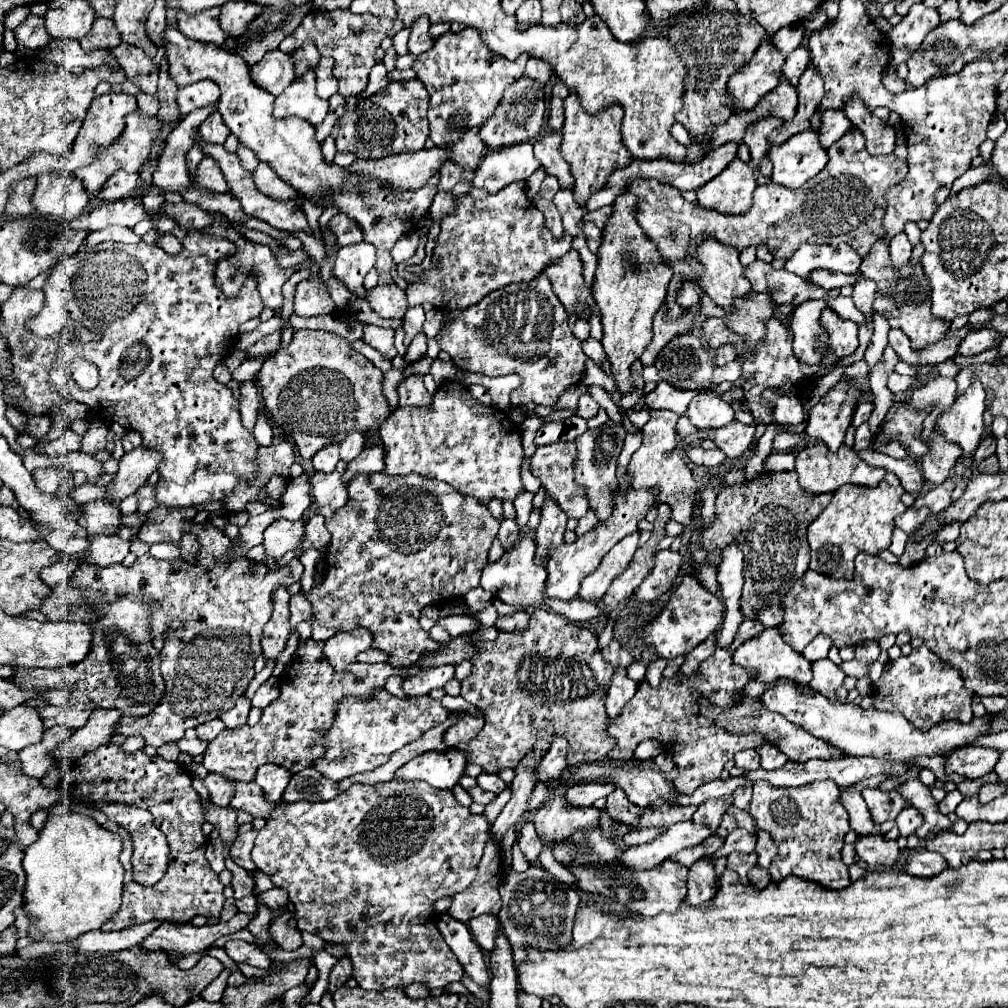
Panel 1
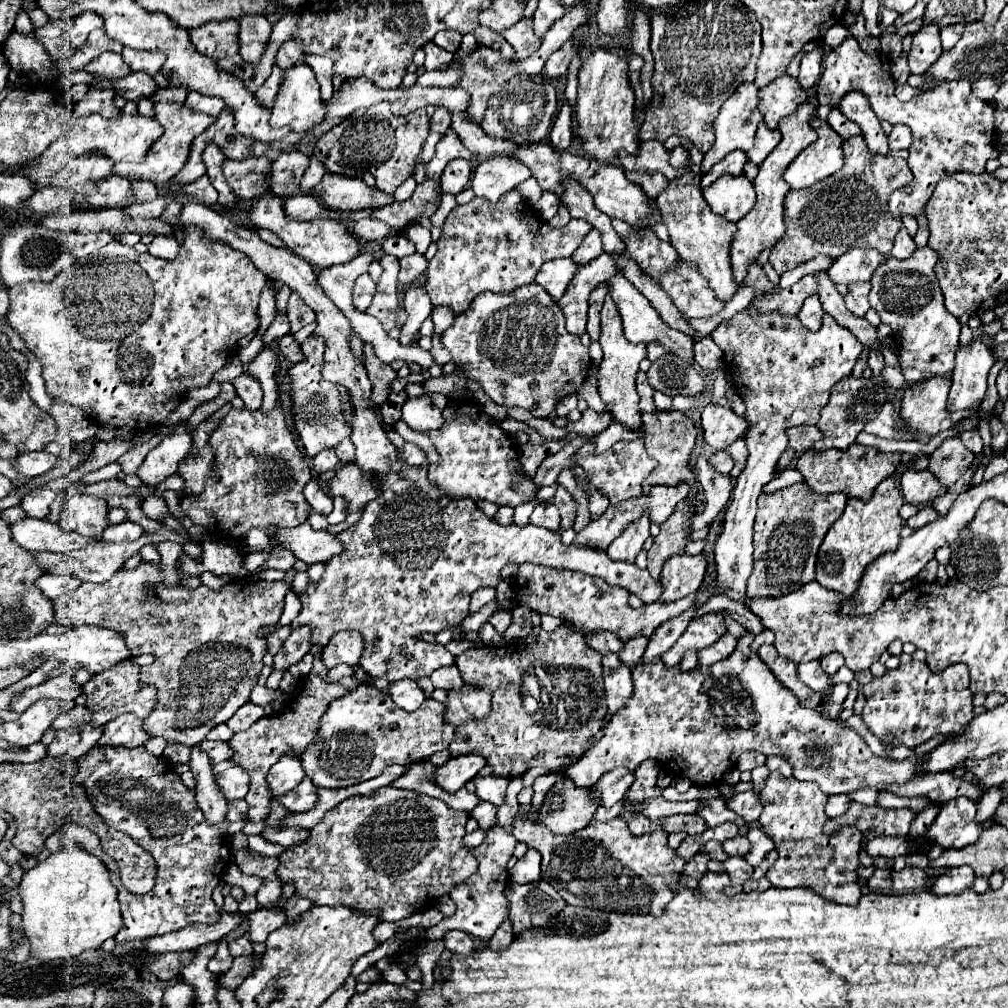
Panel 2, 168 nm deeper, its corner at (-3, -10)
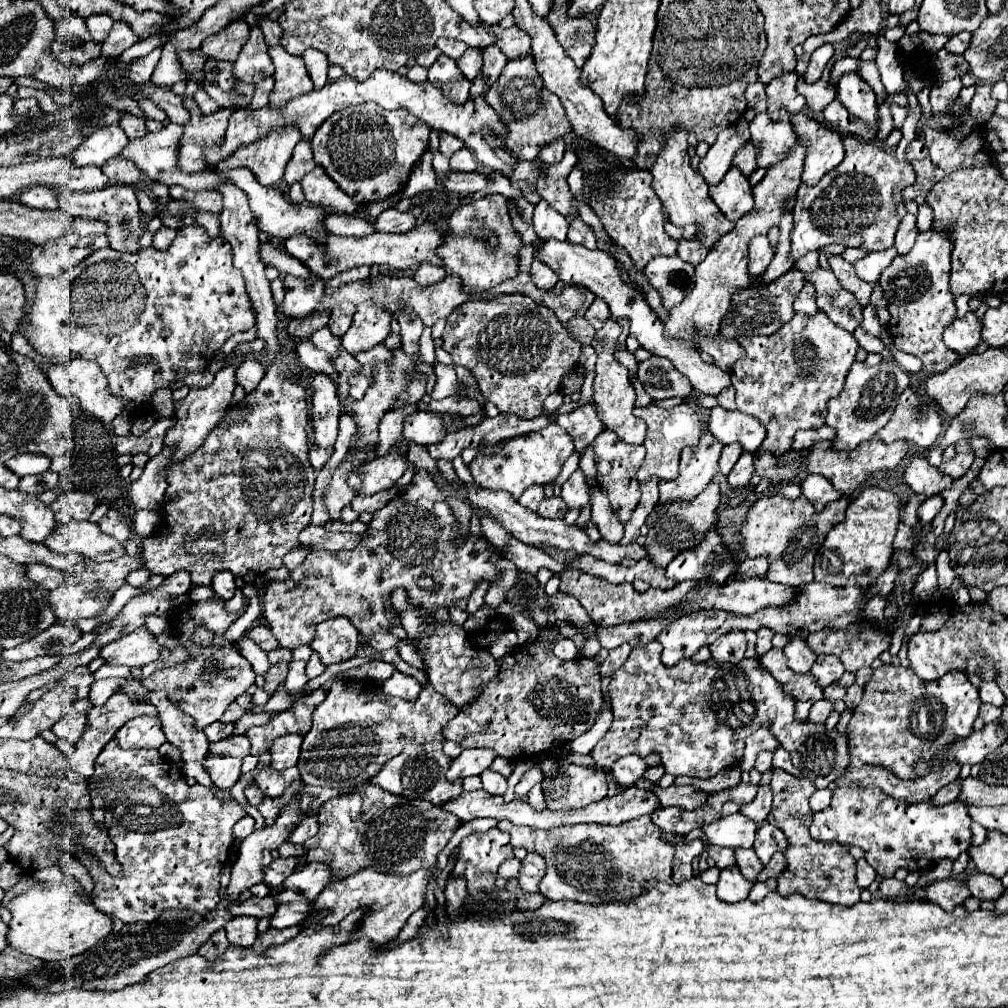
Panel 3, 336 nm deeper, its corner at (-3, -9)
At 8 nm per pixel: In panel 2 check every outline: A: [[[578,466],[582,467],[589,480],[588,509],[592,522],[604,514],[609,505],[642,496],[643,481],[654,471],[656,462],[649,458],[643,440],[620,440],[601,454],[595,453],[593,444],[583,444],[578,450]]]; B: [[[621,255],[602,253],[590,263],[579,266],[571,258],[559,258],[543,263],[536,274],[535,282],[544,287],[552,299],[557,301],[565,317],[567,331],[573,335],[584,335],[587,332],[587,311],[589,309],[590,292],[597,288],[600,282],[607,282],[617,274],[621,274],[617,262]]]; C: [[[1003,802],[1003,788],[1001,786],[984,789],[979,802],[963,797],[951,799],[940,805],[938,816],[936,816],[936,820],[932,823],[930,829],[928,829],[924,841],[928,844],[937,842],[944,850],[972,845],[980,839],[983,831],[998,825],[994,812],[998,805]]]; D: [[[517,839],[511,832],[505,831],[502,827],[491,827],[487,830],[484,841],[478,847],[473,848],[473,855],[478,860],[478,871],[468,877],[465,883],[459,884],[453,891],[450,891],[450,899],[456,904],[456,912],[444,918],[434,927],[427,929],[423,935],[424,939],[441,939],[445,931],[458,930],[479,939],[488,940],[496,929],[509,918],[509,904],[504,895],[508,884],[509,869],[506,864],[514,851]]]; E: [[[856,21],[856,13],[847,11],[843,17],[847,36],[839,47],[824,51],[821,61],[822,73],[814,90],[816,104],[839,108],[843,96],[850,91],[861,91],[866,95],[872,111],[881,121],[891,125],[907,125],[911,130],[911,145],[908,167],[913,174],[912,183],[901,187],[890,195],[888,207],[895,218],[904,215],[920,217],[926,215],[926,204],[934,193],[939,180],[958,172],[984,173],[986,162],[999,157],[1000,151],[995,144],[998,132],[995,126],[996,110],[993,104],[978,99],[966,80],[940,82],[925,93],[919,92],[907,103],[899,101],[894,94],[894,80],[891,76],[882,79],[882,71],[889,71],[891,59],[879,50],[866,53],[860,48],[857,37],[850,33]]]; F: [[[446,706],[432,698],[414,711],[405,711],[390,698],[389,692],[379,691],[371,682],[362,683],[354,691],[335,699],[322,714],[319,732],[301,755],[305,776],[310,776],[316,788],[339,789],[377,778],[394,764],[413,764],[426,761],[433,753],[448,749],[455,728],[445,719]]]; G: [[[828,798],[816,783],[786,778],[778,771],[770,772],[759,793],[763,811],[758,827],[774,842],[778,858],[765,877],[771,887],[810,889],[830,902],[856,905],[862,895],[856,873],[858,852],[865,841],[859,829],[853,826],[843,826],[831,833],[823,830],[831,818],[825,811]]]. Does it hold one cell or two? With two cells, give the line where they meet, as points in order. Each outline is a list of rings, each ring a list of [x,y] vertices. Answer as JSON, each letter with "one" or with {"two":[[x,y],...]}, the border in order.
{"A":{"two":[[589,484],[603,494],[609,504]]},"B":{"two":[[579,266],[562,296],[557,301]]},"C":{"two":[[977,802],[976,817],[980,821],[993,816]]},"D":"one","E":"one","F":"one","G":"one"}

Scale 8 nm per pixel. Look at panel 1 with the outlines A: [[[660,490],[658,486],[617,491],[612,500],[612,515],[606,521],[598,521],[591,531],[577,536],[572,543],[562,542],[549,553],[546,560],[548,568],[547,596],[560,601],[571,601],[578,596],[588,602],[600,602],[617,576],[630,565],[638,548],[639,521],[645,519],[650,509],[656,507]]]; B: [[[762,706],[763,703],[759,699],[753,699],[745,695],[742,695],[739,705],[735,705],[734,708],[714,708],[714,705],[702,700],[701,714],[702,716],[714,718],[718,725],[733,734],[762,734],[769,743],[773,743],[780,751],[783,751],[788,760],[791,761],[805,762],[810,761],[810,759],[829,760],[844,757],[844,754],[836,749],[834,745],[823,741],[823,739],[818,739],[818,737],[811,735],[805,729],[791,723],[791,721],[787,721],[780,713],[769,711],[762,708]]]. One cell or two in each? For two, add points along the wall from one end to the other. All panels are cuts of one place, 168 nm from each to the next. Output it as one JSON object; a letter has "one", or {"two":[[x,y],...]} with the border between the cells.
{"A":{"two":[[638,530],[623,536],[602,557],[594,571],[581,582],[578,595]]},"B":"one"}

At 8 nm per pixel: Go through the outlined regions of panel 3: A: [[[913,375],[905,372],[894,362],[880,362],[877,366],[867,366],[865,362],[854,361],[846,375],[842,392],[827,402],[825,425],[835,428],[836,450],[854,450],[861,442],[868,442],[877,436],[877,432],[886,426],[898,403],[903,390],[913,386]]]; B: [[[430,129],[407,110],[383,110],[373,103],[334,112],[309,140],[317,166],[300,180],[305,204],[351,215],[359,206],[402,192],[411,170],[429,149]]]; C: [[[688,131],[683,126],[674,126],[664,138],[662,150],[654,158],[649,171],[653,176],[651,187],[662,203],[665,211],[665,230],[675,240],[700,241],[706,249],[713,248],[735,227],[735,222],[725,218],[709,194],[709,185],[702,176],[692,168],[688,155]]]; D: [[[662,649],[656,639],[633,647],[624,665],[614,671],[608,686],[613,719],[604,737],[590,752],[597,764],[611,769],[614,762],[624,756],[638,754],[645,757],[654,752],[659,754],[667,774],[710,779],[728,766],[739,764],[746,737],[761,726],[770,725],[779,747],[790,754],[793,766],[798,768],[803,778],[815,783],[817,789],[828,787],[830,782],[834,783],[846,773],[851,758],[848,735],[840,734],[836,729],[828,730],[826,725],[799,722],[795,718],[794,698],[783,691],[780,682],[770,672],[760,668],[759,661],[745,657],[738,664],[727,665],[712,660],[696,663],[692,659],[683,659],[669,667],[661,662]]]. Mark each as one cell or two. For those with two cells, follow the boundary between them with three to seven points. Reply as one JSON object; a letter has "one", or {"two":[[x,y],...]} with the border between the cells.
{"A":"one","B":{"two":[[317,165],[338,186],[359,205]]},"C":{"two":[[666,220],[678,226],[697,224],[699,226],[697,235],[699,240]]},"D":"one"}

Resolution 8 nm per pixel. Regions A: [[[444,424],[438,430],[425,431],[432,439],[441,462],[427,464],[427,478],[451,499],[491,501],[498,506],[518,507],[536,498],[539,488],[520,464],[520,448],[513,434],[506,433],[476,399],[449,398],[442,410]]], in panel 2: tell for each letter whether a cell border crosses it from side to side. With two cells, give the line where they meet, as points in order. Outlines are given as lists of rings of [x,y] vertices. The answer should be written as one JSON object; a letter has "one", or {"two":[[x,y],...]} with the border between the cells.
{"A":"one"}

